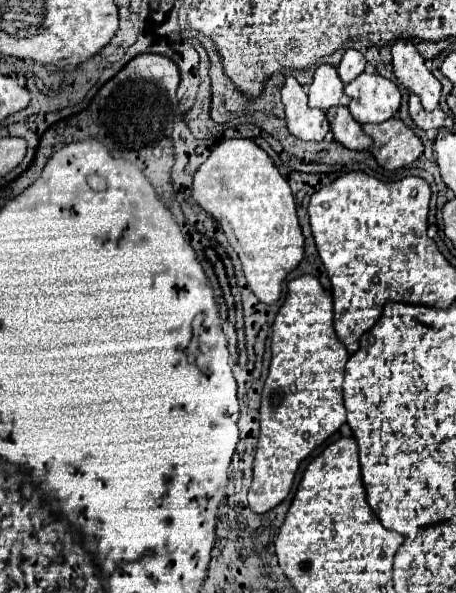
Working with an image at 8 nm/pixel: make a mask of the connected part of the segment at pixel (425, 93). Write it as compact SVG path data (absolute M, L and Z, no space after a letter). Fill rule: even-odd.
M398 41L392 45L392 65L396 79L410 91L416 93L426 111L438 107L440 81L428 71L422 55L410 41Z

